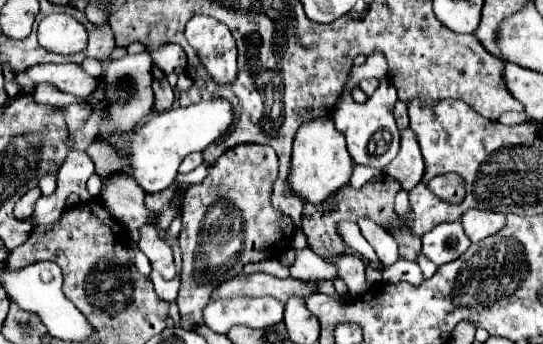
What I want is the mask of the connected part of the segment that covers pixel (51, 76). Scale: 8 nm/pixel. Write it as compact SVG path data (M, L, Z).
M66 63L66 65L34 65L32 69L26 69L26 75L34 83L50 81L60 91L72 93L72 95L78 95L78 97L90 97L98 89L98 85L100 85L98 77L88 75L76 63Z

